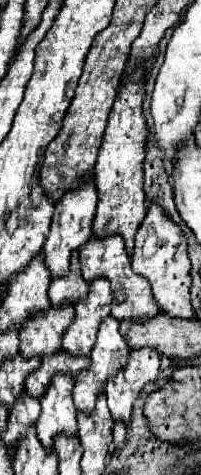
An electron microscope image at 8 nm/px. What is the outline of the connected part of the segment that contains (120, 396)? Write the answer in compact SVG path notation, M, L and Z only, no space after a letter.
M152 349L132 351L126 367L106 383L108 409L114 421L130 425L134 401L148 383L156 383L160 373L160 357Z

